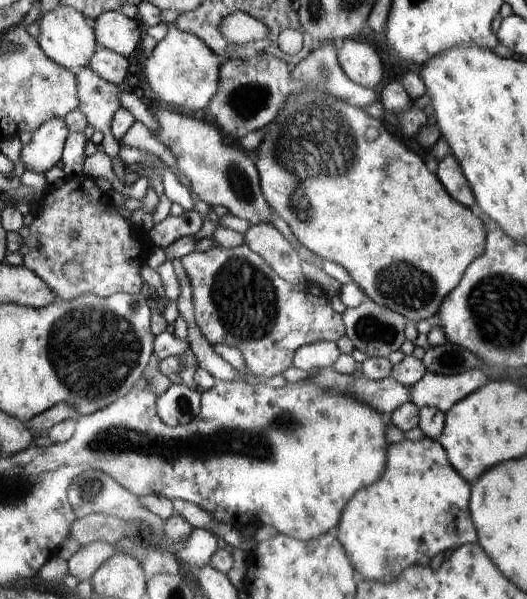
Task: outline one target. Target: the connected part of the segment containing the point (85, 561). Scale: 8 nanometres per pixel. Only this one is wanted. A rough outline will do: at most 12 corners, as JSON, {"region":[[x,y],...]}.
{"region":[[96,541],[68,560],[68,574],[79,582],[115,553],[114,545]]}

